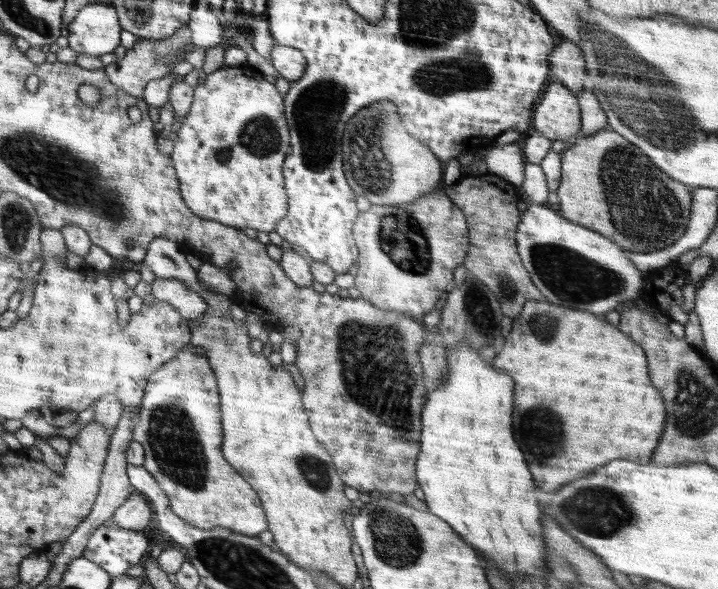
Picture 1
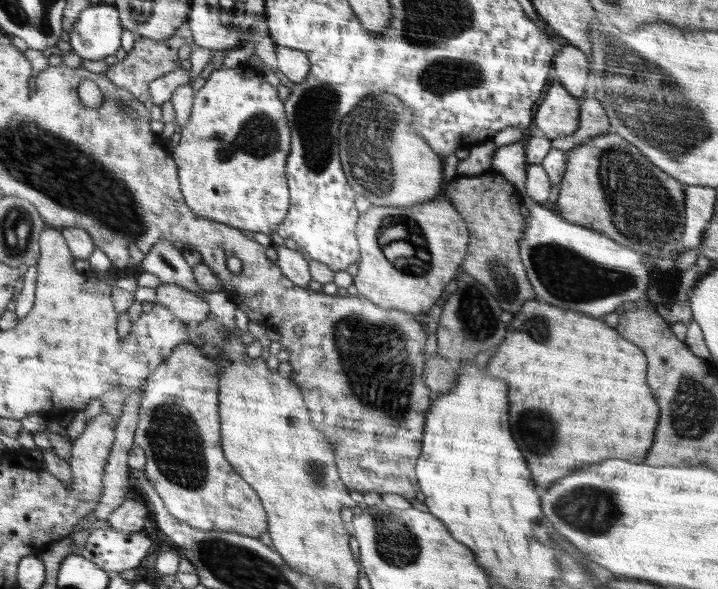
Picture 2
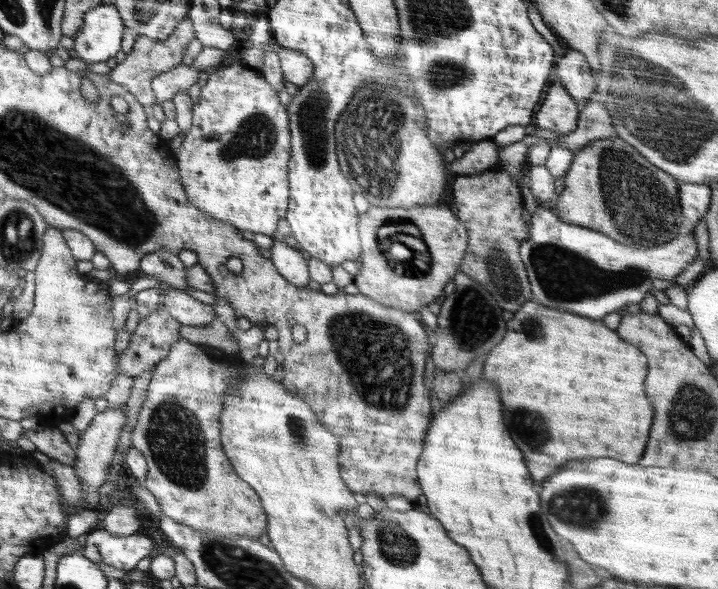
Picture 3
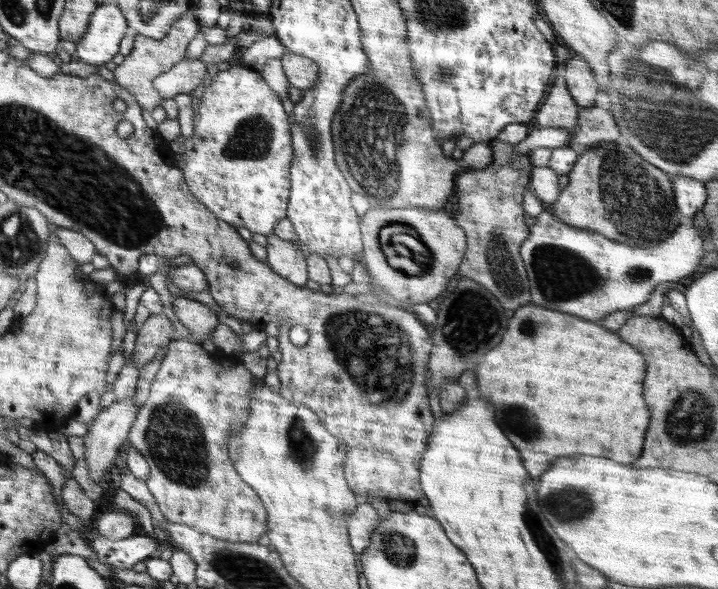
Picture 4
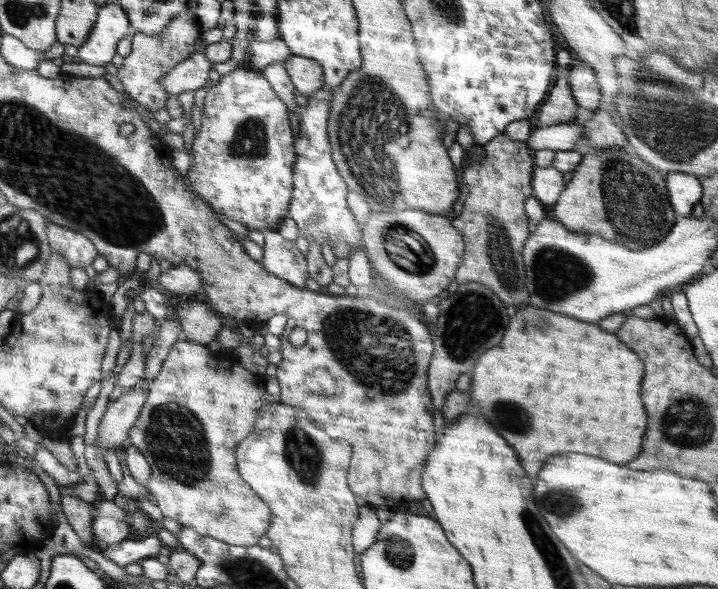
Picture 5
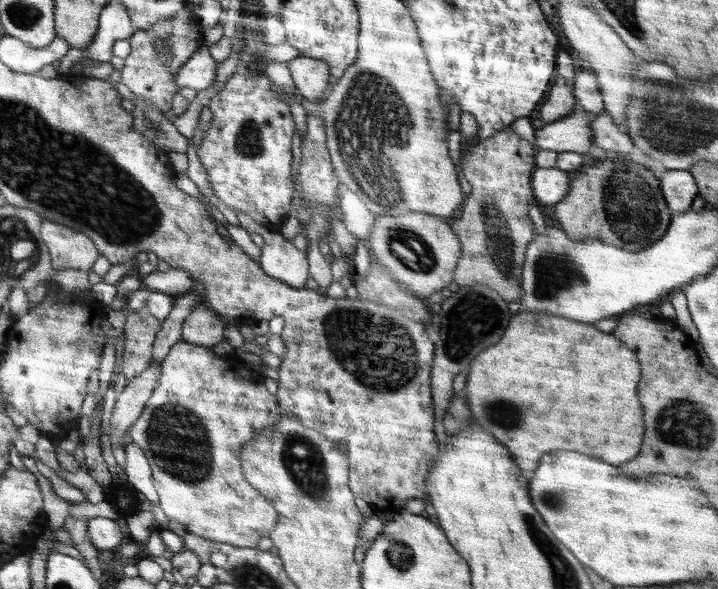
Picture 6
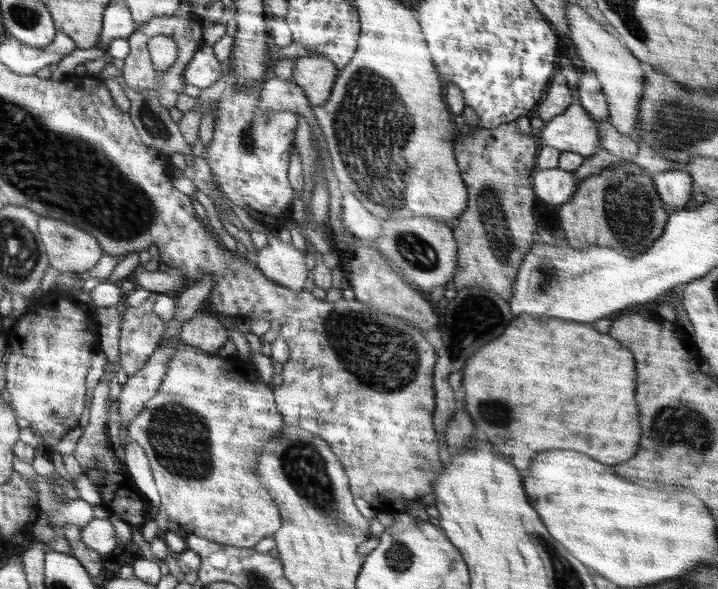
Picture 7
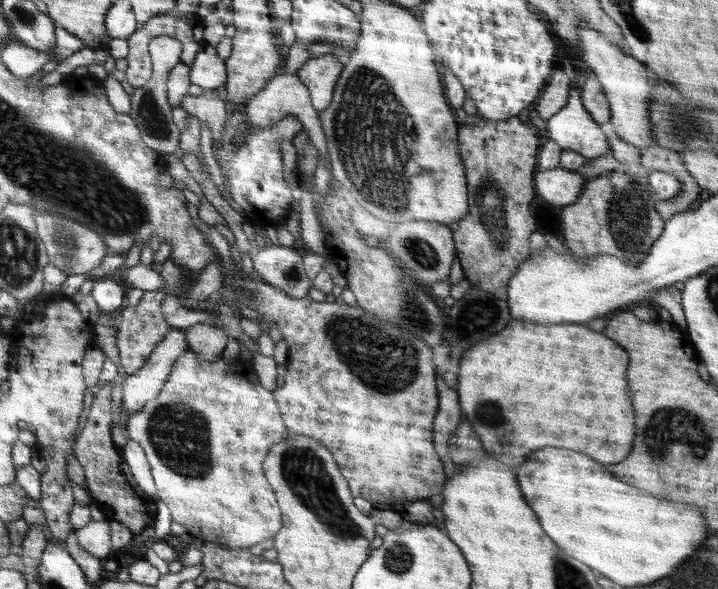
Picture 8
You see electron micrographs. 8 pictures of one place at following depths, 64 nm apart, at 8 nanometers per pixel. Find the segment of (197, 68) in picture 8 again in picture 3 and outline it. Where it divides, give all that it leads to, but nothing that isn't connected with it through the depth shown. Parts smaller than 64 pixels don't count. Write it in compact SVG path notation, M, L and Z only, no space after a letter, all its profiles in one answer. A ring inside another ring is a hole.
M180 63L172 70L153 78L151 87L158 104L165 100L172 100L179 90L188 90L190 86L198 82L199 76L199 70L193 64L188 66Z

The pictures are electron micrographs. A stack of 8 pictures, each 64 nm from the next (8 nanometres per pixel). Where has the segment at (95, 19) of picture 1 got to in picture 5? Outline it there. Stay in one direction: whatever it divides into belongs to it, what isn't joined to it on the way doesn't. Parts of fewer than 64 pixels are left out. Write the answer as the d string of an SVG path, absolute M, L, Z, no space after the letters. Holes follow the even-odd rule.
M109 2L97 12L96 22L89 38L78 48L78 57L84 63L102 66L117 54L118 42L133 31L126 12L118 2Z

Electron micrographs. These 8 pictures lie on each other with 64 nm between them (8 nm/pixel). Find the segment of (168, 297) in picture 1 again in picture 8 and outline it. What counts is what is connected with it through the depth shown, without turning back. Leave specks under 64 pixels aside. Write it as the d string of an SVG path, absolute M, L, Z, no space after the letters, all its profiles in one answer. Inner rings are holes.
M193 324L184 332L189 348L208 362L221 358L229 338L224 329L214 324Z

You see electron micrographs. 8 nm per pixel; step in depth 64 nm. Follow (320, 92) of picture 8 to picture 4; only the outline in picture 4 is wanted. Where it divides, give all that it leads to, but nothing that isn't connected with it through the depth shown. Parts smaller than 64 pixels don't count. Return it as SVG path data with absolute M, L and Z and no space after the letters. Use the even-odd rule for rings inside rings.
M284 53L280 57L288 82L300 90L308 90L316 86L318 81L318 65L307 58L298 54Z

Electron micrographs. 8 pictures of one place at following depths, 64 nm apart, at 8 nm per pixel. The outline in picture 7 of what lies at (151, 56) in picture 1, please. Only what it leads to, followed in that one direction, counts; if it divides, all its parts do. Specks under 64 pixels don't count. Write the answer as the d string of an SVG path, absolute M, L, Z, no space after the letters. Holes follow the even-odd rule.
M179 10L170 16L153 18L135 30L128 38L130 52L124 59L123 77L128 87L132 90L143 91L154 89L158 98L167 109L175 106L177 98L183 93L185 80L183 77L185 68L190 64L194 54L202 48L203 37L201 36L203 20L193 15L193 13ZM153 36L169 36L178 44L178 55L174 63L166 72L157 74L155 68L151 66L151 59L148 51L148 42Z

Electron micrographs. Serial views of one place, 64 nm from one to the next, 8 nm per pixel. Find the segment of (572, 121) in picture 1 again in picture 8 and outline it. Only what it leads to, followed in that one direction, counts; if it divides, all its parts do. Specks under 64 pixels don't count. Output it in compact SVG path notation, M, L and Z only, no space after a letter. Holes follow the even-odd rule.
M556 68L549 76L546 86L540 94L540 99L536 112L539 117L548 120L554 116L568 102L568 94L570 94L570 78L564 74L562 68Z

